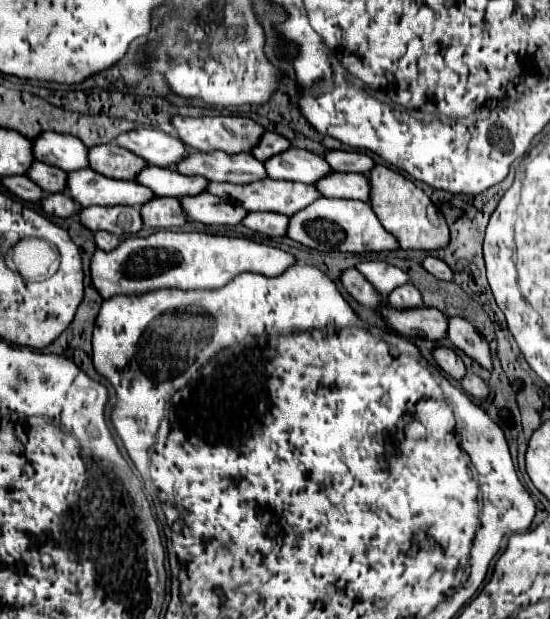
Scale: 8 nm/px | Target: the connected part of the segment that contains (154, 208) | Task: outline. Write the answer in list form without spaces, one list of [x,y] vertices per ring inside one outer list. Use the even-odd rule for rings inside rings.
[[[153,197],[141,207],[141,219],[145,227],[153,229],[175,229],[181,227],[187,217],[179,205],[179,199]]]

